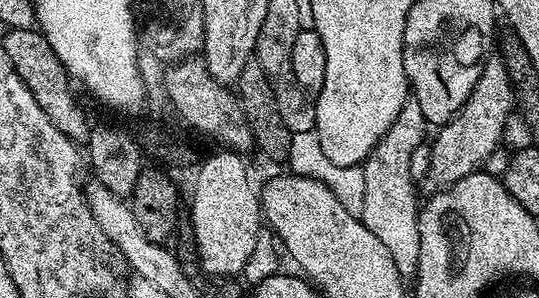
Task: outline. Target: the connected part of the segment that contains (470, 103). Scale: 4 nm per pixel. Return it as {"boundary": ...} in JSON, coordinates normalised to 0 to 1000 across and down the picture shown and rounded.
{"boundary":[[[909,195],[892,218],[889,268],[866,339],[827,416],[811,433],[813,460],[798,483],[798,554],[787,617],[798,631],[827,631],[857,601],[878,594],[900,537],[926,507],[939,403],[955,359],[946,255],[929,195]]]}

